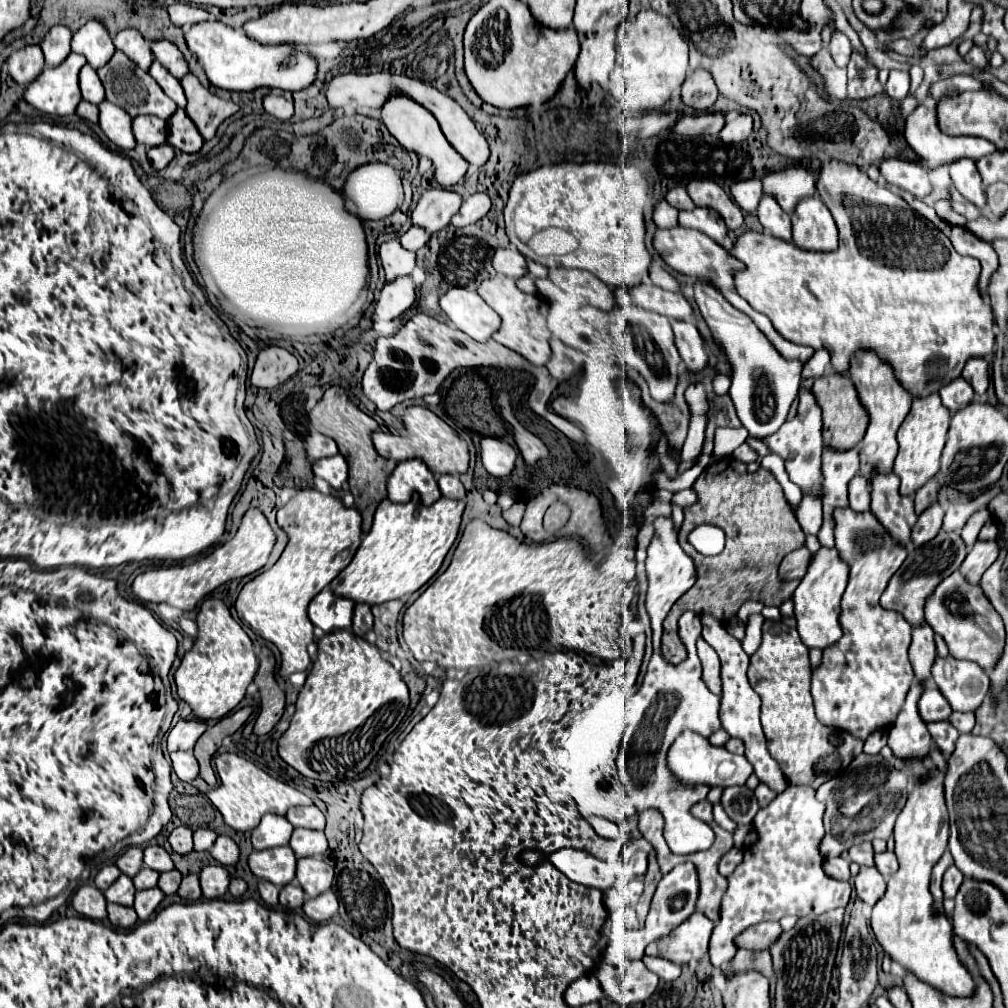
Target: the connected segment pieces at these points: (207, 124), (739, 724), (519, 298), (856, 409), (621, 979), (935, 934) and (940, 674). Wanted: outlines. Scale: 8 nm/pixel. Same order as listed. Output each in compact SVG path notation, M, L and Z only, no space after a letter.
M192 73L184 75L184 79L180 79L180 83L182 83L186 99L188 99L186 113L194 121L194 125L198 127L198 131L204 139L212 139L216 135L218 125L240 109L236 103L224 101L224 99L212 95L206 87L202 87L202 83Z
M702 615L702 637L716 649L722 661L722 707L720 707L720 721L722 727L732 735L744 741L746 745L746 759L754 765L754 773L760 783L768 785L774 793L782 793L788 787L788 781L784 779L784 773L780 771L778 763L770 757L766 749L766 739L760 725L760 697L750 687L746 669L748 669L748 655L744 653L740 641L732 637L724 625L718 619L712 619L710 615Z
M490 277L484 279L478 287L478 295L500 315L502 325L500 329L492 335L494 341L498 341L500 345L520 353L522 357L526 357L530 363L534 365L546 365L546 361L550 359L550 337L552 333L546 327L546 315L550 311L550 305L544 297L540 295L528 295L522 293L516 287L516 281L510 277Z
M822 375L820 379L814 381L812 391L822 407L822 419L824 419L824 445L834 447L834 449L852 449L856 447L864 431L868 427L868 413L864 411L864 405L860 403L856 395L856 387L850 381L850 377L844 375Z
M632 961L624 971L602 963L594 975L600 981L604 995L624 1007L646 1001L658 987L658 975L648 971L642 961Z
M918 779L908 795L908 801L894 825L896 857L900 869L888 879L886 895L874 905L872 931L884 951L898 961L906 971L930 983L952 997L968 997L974 991L974 979L958 961L952 945L952 925L948 919L938 919L932 911L930 871L946 851L950 837L948 811L944 803L944 785L940 779Z
M938 657L932 667L932 677L952 711L960 713L976 711L990 687L990 679L982 667L976 663L958 661L954 657Z

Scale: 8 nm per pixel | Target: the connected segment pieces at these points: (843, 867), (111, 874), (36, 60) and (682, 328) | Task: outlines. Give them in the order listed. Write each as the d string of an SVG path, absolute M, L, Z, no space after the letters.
M836 857L836 859L826 859L824 861L824 871L828 877L834 877L838 881L850 880L850 861Z
M106 865L106 867L102 867L102 869L98 871L98 875L96 875L96 879L94 879L94 885L96 885L100 891L106 891L106 889L118 879L118 875L120 875L120 871L118 871L116 865Z
M26 45L14 51L8 59L8 73L18 85L32 83L44 69L44 55L38 45Z
M674 319L672 331L674 331L674 339L676 339L676 349L680 351L684 365L694 373L702 371L708 365L708 355L706 355L704 341L702 341L698 329L692 323Z

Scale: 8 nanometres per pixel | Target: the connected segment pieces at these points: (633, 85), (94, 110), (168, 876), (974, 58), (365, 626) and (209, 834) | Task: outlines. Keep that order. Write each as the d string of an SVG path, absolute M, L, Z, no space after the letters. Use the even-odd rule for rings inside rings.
M640 11L634 21L624 19L618 27L618 61L610 75L610 91L618 103L622 103L626 109L660 109L670 97L672 91L678 91L680 85L686 79L688 73L688 43L680 35L680 31L666 19L664 15L656 11Z
M80 101L76 107L76 115L80 115L82 119L90 121L90 123L98 123L98 107L88 103L88 101Z
M172 869L172 871L166 871L166 873L160 875L158 887L160 887L160 891L164 891L164 895L174 895L178 891L178 887L180 887L180 881L182 881L180 871Z
M974 43L974 47L966 54L966 57L964 57L966 63L974 67L980 67L980 69L986 69L986 53L984 53L984 49L982 49L980 45ZM966 57L968 57L968 59L966 59Z
M356 605L354 607L354 619L352 619L352 631L358 637L364 637L372 629L372 611L368 605Z
M196 829L194 831L194 851L208 851L216 839L212 829Z

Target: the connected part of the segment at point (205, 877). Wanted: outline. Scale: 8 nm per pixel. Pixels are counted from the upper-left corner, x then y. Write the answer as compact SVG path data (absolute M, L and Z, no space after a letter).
M208 865L200 871L200 887L202 887L202 895L206 899L218 899L228 891L228 871L220 865Z

